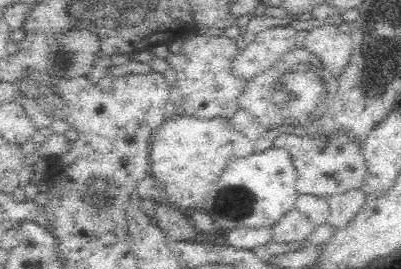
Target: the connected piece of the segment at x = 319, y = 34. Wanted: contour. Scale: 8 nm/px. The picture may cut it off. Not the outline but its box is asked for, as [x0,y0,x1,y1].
[304,23,353,80]

